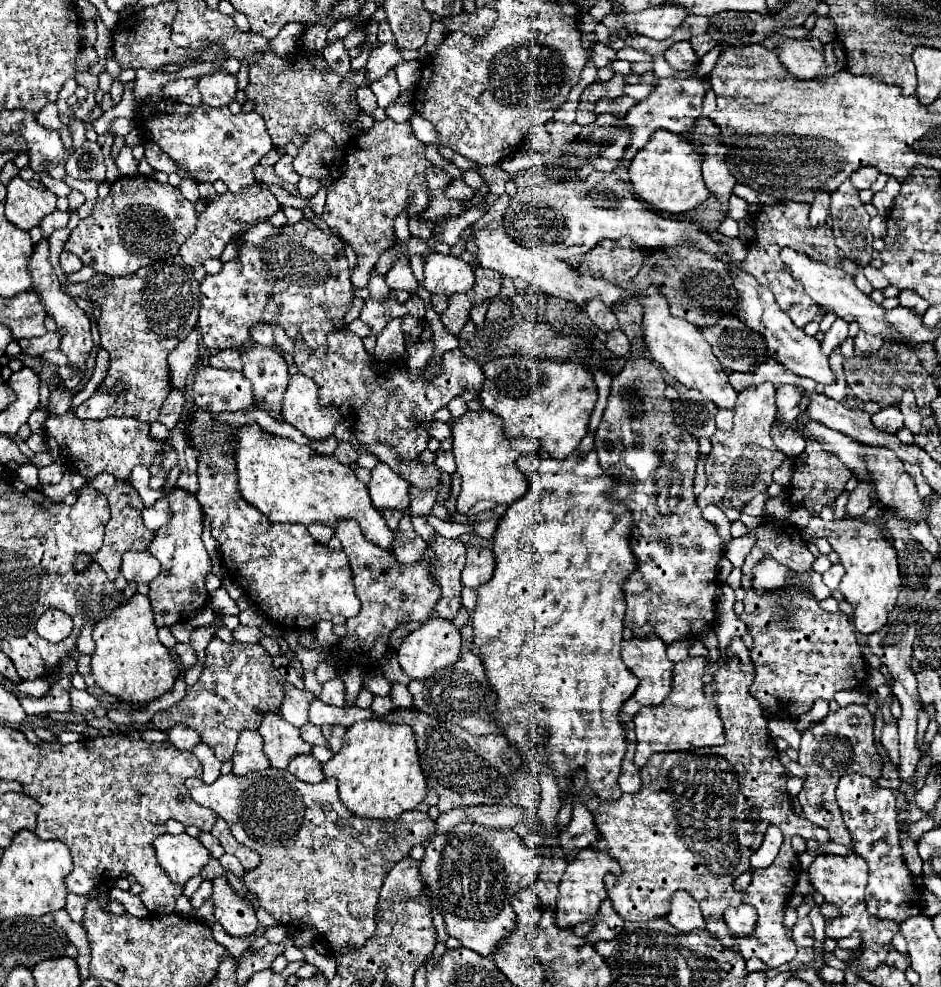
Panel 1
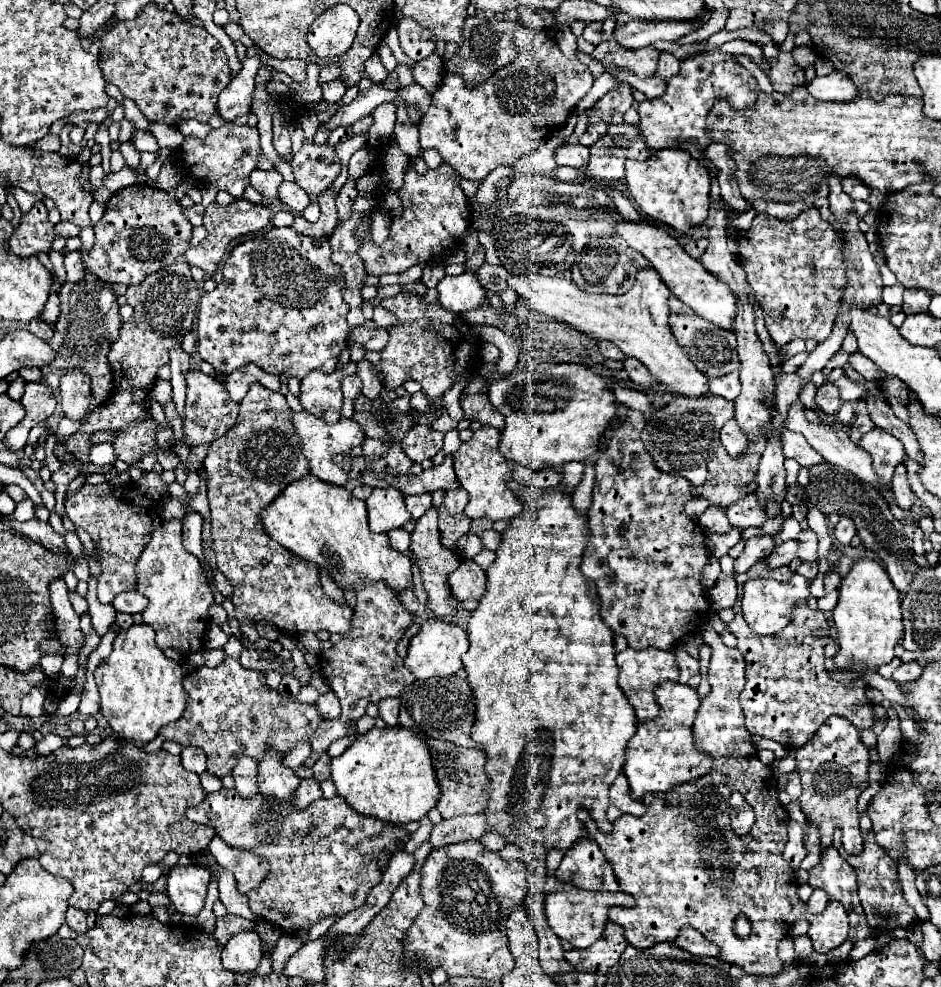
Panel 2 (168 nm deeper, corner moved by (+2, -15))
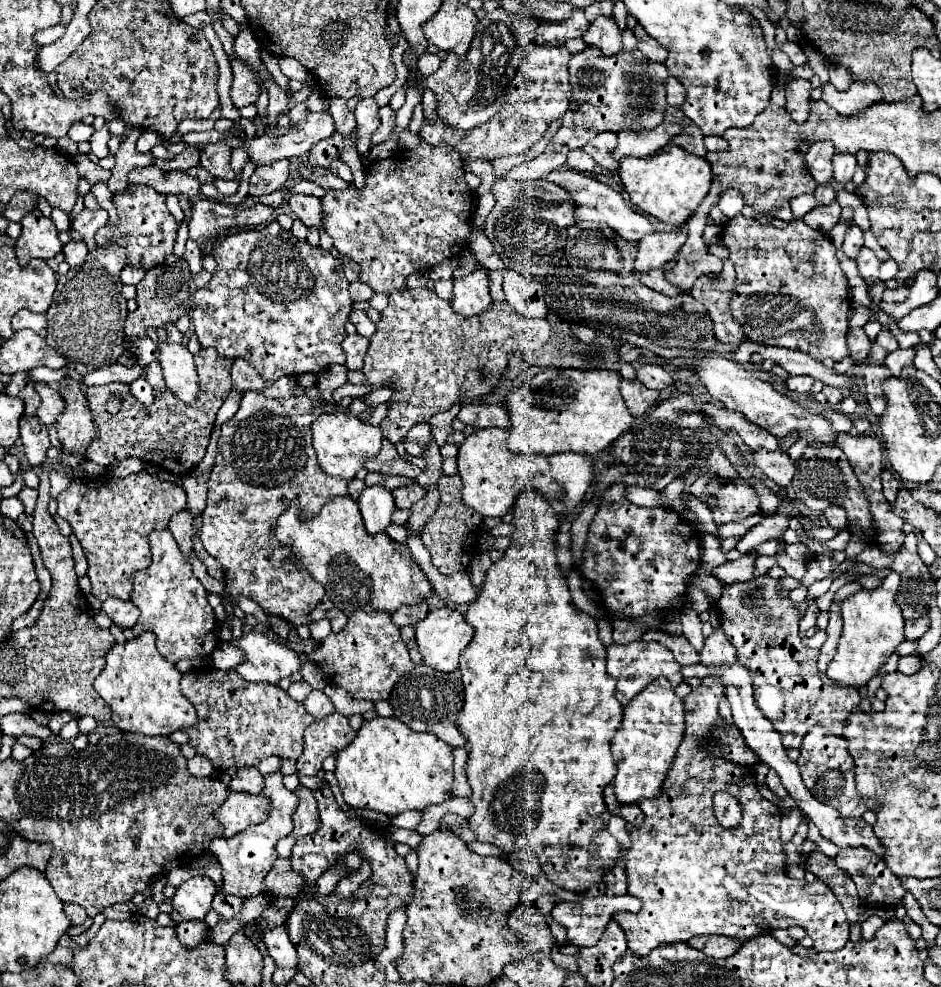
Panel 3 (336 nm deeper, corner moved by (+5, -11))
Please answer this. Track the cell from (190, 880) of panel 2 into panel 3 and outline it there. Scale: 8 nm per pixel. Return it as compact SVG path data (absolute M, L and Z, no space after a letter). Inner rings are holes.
M193 876L185 880L173 896L171 918L175 922L203 920L211 908L213 896L215 896L215 884L207 876Z

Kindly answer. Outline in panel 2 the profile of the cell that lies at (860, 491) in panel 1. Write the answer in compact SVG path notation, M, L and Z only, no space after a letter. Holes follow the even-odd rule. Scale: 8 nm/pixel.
M846 516L840 518L840 522L836 524L834 528L834 538L840 542L840 544L850 544L850 540L856 536L856 528L854 528L854 522Z

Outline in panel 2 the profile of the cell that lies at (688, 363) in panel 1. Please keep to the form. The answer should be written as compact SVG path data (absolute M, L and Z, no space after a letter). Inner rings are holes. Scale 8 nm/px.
M654 268L638 271L635 282L620 296L608 294L588 294L582 292L574 282L560 276L510 276L508 284L516 290L538 314L544 314L548 320L566 322L572 328L588 334L594 340L608 340L616 344L626 356L642 362L654 376L658 376L664 388L670 388L682 396L704 396L708 392L708 376L704 376L688 360L684 348L680 348L668 326L668 298L670 290Z

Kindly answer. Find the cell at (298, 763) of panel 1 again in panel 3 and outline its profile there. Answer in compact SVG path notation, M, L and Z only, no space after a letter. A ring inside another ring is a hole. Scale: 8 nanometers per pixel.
M299 786L295 790L295 794L299 796L299 806L293 814L293 832L291 836L295 838L301 838L301 836L307 836L311 832L317 830L317 802L315 802L315 796L313 796L313 790L305 788L305 786Z

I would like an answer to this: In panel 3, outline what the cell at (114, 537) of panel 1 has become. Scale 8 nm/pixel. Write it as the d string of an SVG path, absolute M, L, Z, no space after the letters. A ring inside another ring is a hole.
M141 470L141 472L129 474L125 478L105 474L105 476L89 478L83 482L75 480L75 482L71 482L71 486L67 490L63 490L57 496L57 504L59 504L57 514L71 524L73 534L79 538L79 542L85 550L85 556L89 562L87 576L91 580L93 596L99 600L105 600L107 596L117 596L121 600L129 600L131 592L133 592L133 572L147 568L151 564L151 550L149 550L149 542L147 542L149 532L155 528L165 528L173 514L187 510L187 496L185 496L185 490L175 486L173 482L159 480L157 474Z

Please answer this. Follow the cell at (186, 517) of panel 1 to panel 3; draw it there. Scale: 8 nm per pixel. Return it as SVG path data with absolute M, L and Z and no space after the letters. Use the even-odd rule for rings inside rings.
M169 528L151 532L149 544L153 552L153 562L149 568L135 572L133 578L131 602L137 604L141 610L141 616L133 626L135 636L147 630L153 632L157 638L157 650L161 652L161 656L165 656L171 662L211 654L219 638L217 638L215 614L207 602L209 592L193 576L191 564L179 550Z

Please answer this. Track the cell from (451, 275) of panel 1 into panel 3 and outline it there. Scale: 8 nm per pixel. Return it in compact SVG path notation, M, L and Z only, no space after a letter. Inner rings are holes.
M475 270L469 276L453 280L451 306L463 316L481 314L491 304L489 278L485 270Z

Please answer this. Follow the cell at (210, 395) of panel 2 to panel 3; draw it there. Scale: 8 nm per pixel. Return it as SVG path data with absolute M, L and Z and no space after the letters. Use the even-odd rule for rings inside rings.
M159 342L159 358L163 378L169 390L183 400L183 404L195 404L199 396L199 380L195 372L193 354L175 342Z

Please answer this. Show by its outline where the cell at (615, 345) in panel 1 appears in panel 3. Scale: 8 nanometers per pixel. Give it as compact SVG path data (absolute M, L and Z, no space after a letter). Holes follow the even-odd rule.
M639 364L637 380L641 380L647 388L653 388L653 390L665 390L673 382L671 374L663 370L659 364Z

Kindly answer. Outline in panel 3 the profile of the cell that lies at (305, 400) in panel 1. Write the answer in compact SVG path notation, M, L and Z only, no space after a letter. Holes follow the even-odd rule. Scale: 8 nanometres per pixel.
M323 414L315 424L311 424L313 432L313 448L317 452L317 462L321 470L331 478L355 478L357 470L363 468L367 456L377 456L381 448L381 428L363 424L357 416L347 414Z

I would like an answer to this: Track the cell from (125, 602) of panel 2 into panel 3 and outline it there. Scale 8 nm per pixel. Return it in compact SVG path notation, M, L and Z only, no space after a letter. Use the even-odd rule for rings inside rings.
M107 598L101 604L101 610L123 630L133 626L139 618L139 608L131 600L119 600L119 598Z

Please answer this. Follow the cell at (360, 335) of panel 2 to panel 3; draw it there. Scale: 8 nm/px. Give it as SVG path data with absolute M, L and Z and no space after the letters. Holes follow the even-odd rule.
M349 334L349 336L345 336L345 340L343 340L341 346L345 350L345 356L347 356L345 366L349 370L363 368L363 356L367 352L367 344L369 344L369 340L365 336L361 336L361 334Z

